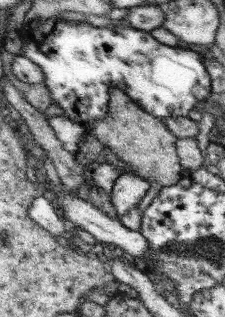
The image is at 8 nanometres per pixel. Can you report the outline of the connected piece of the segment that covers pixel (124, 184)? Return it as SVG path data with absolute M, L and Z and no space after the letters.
M130 171L123 173L115 182L112 189L112 199L117 207L119 216L131 213L141 205L141 201L149 195L151 181L142 176L132 174Z

